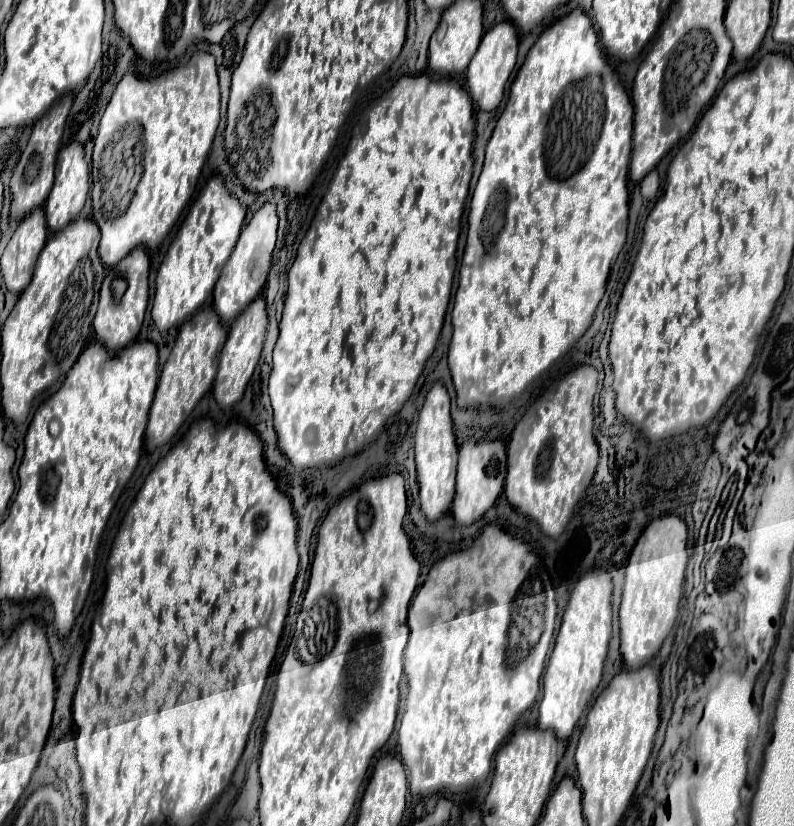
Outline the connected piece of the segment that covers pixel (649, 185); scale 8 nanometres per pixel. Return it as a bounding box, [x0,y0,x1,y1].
[640,170,660,200]

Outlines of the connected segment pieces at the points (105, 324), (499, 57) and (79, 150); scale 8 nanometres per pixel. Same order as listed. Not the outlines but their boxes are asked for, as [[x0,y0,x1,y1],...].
[[92,246,150,350],[466,22,518,112],[44,142,90,232]]

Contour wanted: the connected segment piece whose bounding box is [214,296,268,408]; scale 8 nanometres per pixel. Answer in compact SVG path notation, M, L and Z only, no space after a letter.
M258 296L258 300L254 300L254 304L250 304L250 308L246 308L246 312L242 312L242 316L238 316L238 320L234 320L234 324L230 328L230 334L228 334L228 340L226 340L222 352L220 352L218 374L216 374L216 380L214 380L214 398L222 408L232 406L242 398L244 388L246 388L248 380L252 378L254 368L260 360L266 328L268 328L266 302L264 302L262 296Z

